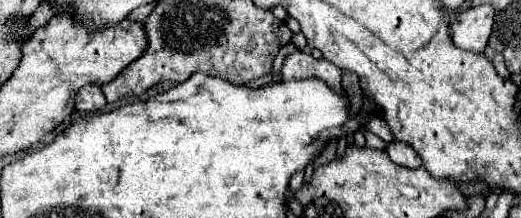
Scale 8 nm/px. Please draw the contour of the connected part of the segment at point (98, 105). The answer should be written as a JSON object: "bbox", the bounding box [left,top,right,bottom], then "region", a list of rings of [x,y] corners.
{"bbox":[75,84,107,112],"region":[[[87,84],[79,90],[79,94],[75,96],[75,108],[81,112],[95,112],[101,110],[107,104],[101,86],[97,84]]]}

